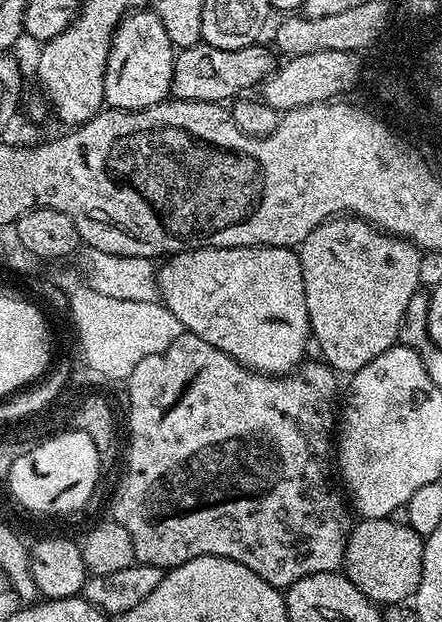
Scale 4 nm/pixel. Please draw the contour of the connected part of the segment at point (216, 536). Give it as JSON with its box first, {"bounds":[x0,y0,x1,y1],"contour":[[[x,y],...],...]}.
{"bounds":[111,331,353,590],"contour":[[[182,331],[181,336],[175,338],[171,346],[167,346],[167,350],[159,354],[147,354],[147,358],[143,358],[143,362],[135,366],[127,381],[129,461],[123,467],[126,477],[124,487],[121,488],[122,499],[115,498],[111,501],[112,519],[123,526],[127,534],[131,534],[131,542],[137,555],[136,563],[168,570],[200,556],[231,558],[231,562],[239,562],[247,566],[247,570],[255,570],[255,574],[259,574],[263,582],[278,590],[290,588],[292,584],[299,582],[299,578],[307,578],[311,574],[338,571],[345,563],[345,551],[353,520],[352,517],[349,518],[351,510],[346,499],[337,494],[330,480],[331,470],[333,471],[331,457],[335,452],[337,380],[338,373],[320,359],[306,359],[283,376],[267,376],[263,372],[245,367],[235,358],[231,358],[231,354],[223,354],[223,350],[211,346],[211,342],[203,342],[203,338],[186,331]]]}

